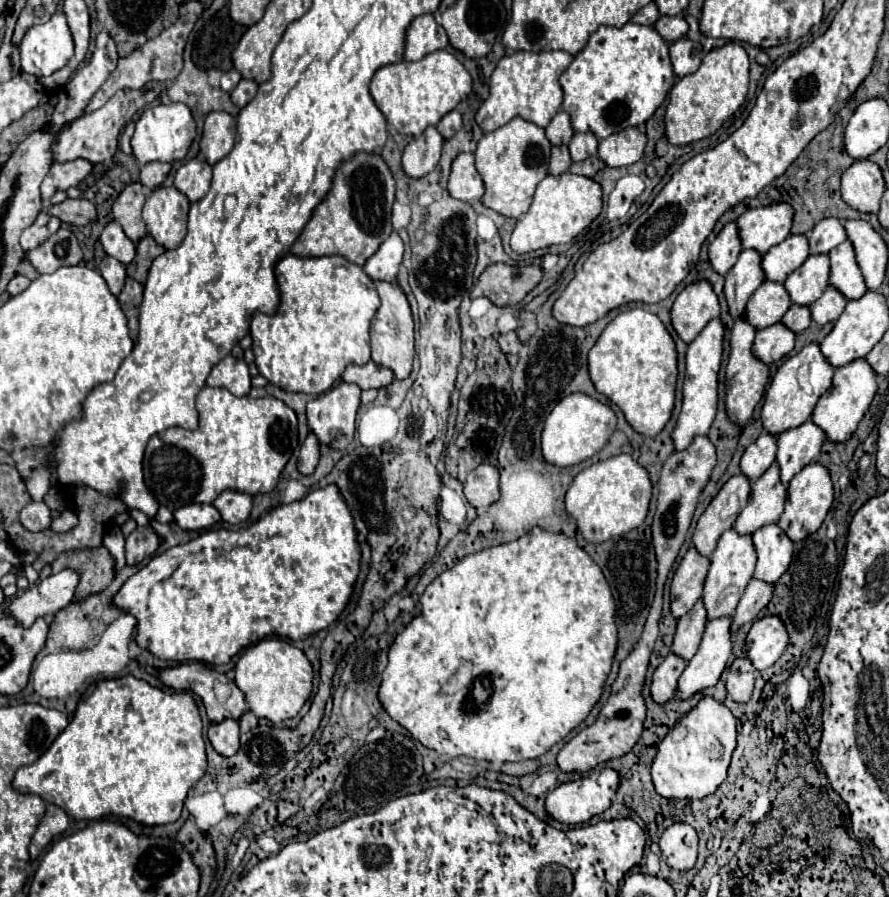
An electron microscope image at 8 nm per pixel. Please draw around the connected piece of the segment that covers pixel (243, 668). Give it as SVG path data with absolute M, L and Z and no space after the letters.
M263 639L245 649L235 665L235 683L243 691L249 711L257 717L281 723L295 717L313 691L313 669L303 651L283 639Z

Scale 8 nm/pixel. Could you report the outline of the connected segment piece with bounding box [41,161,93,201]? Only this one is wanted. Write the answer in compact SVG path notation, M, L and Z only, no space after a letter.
M89 161L53 163L41 183L41 199L49 201L55 191L67 191L69 187L77 187L91 173L91 169L93 165L89 165Z

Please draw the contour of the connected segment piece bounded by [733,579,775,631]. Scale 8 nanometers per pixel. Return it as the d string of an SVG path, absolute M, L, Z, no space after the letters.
M751 579L737 609L733 615L733 631L737 631L741 625L753 621L761 609L771 601L773 597L773 583L765 583L761 579Z

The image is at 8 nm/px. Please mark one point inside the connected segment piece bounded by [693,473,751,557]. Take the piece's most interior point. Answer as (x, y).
(720, 515)

